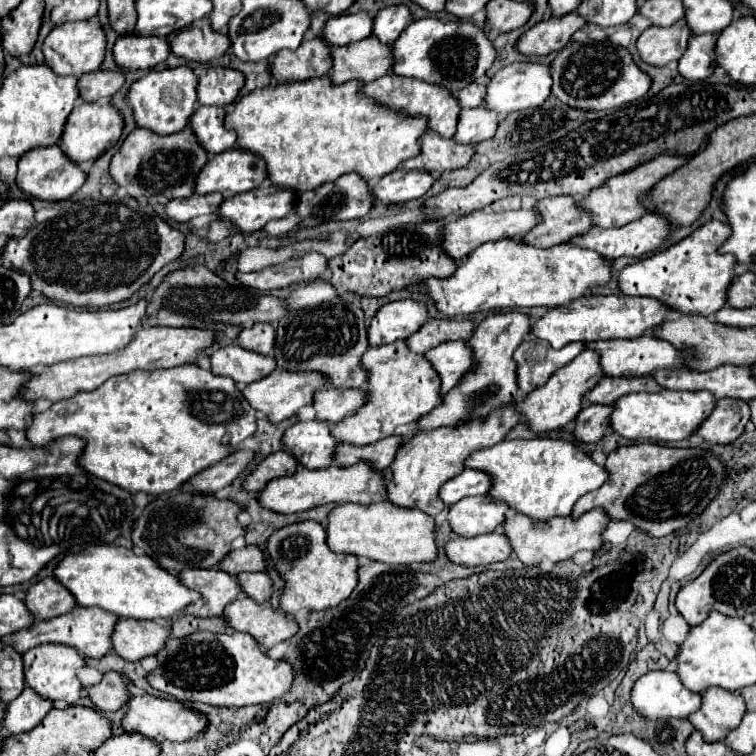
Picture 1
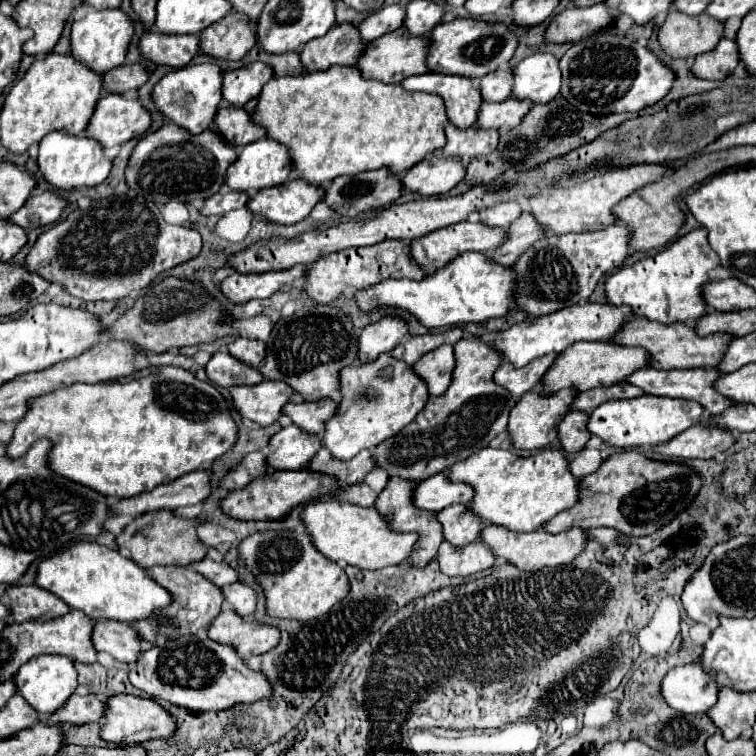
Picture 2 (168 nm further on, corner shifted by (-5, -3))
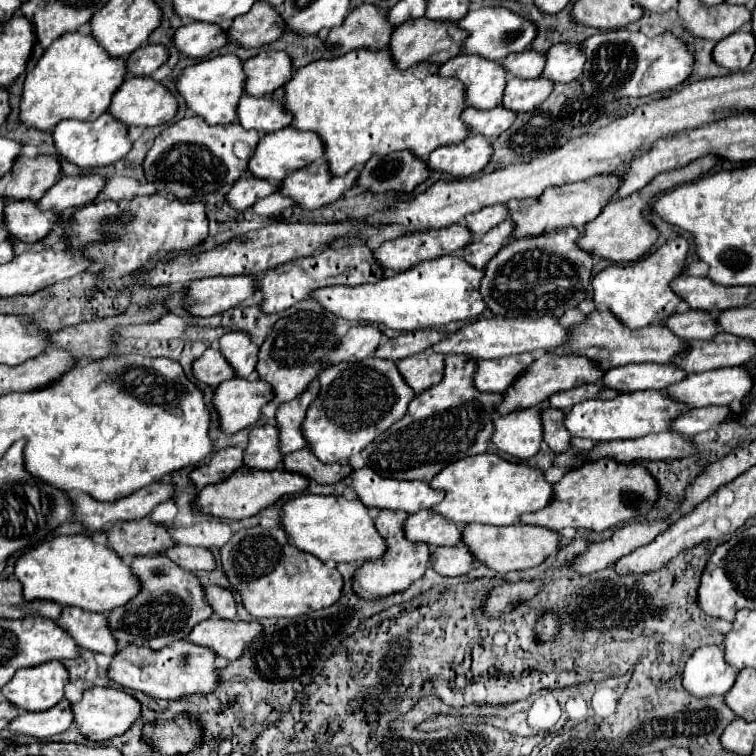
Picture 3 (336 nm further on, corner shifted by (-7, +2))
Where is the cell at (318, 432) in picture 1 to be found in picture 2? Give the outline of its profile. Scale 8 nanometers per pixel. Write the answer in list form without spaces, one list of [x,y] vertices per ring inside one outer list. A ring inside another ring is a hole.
[[[287,426],[269,438],[265,462],[269,470],[303,470],[319,448],[317,436],[305,434],[303,430],[297,430],[297,426]]]

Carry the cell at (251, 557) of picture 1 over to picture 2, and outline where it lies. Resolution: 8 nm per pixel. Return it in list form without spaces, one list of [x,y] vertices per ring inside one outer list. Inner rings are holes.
[[[205,556],[203,560],[197,560],[191,564],[191,568],[199,574],[203,574],[209,582],[213,582],[215,586],[221,588],[226,584],[233,584],[237,580],[237,572],[225,564],[225,562],[215,562],[209,556]]]

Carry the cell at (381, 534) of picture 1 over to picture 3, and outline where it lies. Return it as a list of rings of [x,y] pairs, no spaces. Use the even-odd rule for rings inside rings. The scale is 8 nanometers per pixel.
[[[299,495],[285,503],[281,521],[291,543],[321,561],[363,563],[375,561],[375,557],[387,551],[387,543],[379,537],[367,507],[361,501],[347,501],[341,495]]]

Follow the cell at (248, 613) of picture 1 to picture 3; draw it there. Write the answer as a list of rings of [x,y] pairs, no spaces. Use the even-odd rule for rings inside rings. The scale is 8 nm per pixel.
[[[205,619],[203,623],[195,625],[195,629],[189,633],[189,639],[197,645],[213,647],[215,653],[223,659],[235,661],[259,633],[263,633],[263,625],[257,621],[247,623],[239,619]]]

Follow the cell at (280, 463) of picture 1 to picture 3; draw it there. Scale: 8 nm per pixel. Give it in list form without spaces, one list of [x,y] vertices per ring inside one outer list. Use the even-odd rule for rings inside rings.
[[[225,447],[217,453],[213,453],[213,457],[207,463],[199,465],[191,473],[191,479],[195,485],[199,485],[199,489],[203,489],[207,485],[225,481],[227,477],[231,477],[231,473],[235,473],[241,467],[243,467],[243,449],[241,447]]]

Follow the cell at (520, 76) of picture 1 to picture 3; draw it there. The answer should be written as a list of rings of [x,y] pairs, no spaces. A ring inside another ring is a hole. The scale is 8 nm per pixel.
[[[557,43],[549,47],[545,53],[545,69],[541,73],[543,79],[553,83],[569,83],[583,73],[583,53],[579,53],[579,45],[573,43]]]

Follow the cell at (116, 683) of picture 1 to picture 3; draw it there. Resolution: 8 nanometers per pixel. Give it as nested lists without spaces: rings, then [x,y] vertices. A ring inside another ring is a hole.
[[[63,699],[59,705],[47,709],[47,713],[25,713],[21,711],[19,717],[9,725],[15,733],[33,735],[39,739],[47,739],[51,735],[63,733],[73,725],[71,717],[71,701]]]

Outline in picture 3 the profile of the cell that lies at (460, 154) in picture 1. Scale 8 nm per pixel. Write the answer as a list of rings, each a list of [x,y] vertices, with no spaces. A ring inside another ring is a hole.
[[[467,107],[463,111],[461,119],[465,121],[465,125],[469,127],[471,133],[479,133],[479,135],[487,137],[489,141],[493,141],[511,127],[511,123],[515,121],[515,113],[505,107],[495,107],[489,111],[479,111],[479,109]]]

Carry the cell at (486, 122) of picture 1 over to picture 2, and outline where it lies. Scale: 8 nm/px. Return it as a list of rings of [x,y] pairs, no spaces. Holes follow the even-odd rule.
[[[509,96],[503,102],[483,102],[479,108],[477,126],[481,128],[495,128],[499,132],[509,132],[525,118],[525,114],[531,110],[531,100],[519,100],[515,96]]]

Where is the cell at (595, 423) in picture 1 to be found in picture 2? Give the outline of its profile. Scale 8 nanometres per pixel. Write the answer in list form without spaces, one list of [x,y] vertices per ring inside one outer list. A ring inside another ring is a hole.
[[[567,412],[565,418],[557,424],[557,434],[561,440],[561,448],[565,452],[579,452],[591,438],[589,432],[585,432],[585,422],[587,422],[585,412]]]

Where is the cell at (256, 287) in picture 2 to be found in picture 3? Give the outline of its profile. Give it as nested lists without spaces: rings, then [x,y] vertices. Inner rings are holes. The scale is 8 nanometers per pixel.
[[[207,277],[193,281],[187,287],[187,301],[185,307],[191,315],[199,317],[211,317],[217,313],[223,313],[245,299],[253,297],[259,289],[255,289],[257,277]]]

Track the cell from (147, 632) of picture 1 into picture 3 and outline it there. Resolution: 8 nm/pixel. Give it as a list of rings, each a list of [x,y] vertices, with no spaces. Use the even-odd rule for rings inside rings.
[[[63,607],[63,613],[57,621],[83,649],[105,655],[115,655],[119,651],[115,637],[111,637],[111,629],[107,629],[105,613],[91,613],[79,607]]]

